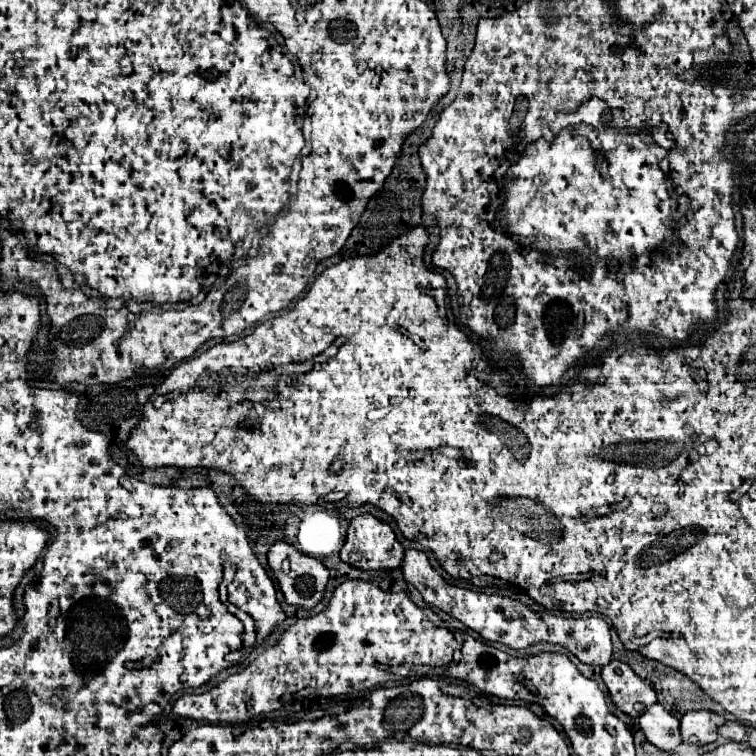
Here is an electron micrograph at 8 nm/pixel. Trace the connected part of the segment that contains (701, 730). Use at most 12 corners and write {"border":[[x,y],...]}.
{"border":[[700,709],[680,719],[684,743],[706,745],[716,741],[726,719]]}

